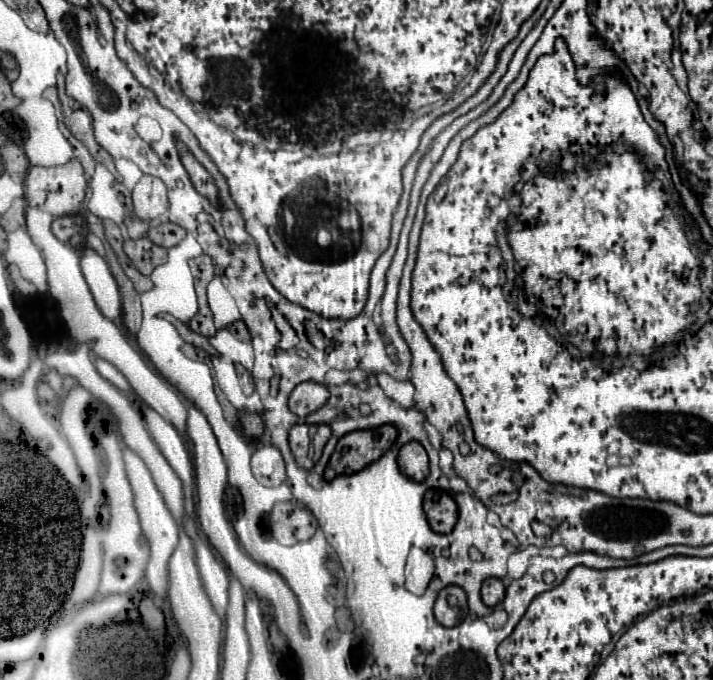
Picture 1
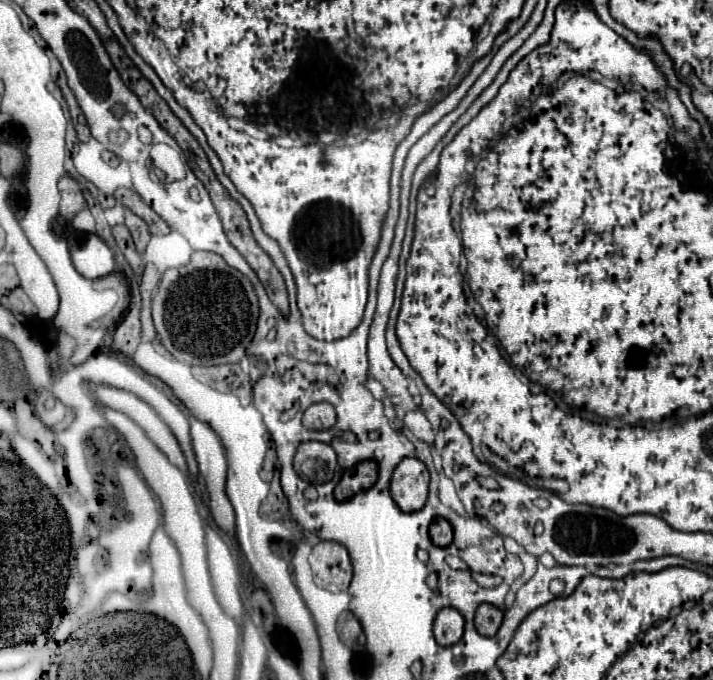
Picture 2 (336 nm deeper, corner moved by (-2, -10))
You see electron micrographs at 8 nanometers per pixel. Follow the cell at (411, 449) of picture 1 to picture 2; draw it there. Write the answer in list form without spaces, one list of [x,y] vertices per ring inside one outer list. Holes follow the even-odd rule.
[[[405,457],[393,473],[391,495],[401,511],[411,513],[425,505],[429,471],[417,457]]]

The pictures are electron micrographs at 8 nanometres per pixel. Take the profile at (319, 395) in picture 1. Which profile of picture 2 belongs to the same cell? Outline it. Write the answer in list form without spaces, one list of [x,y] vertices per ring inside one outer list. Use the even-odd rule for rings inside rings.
[[[313,403],[303,413],[303,425],[307,429],[331,429],[335,425],[335,409],[331,403]]]

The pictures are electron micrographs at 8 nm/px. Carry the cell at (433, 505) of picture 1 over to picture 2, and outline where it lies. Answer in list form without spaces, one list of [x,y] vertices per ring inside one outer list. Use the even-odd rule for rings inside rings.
[[[435,519],[429,527],[429,537],[435,545],[439,547],[447,547],[453,541],[453,527],[447,519]]]

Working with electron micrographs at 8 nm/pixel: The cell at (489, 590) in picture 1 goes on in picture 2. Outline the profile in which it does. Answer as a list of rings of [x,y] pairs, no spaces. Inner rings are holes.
[[[481,603],[477,607],[477,613],[475,613],[475,627],[481,635],[487,635],[487,637],[493,637],[497,633],[497,629],[501,627],[501,621],[503,621],[503,611],[495,605],[489,605],[489,603]]]

